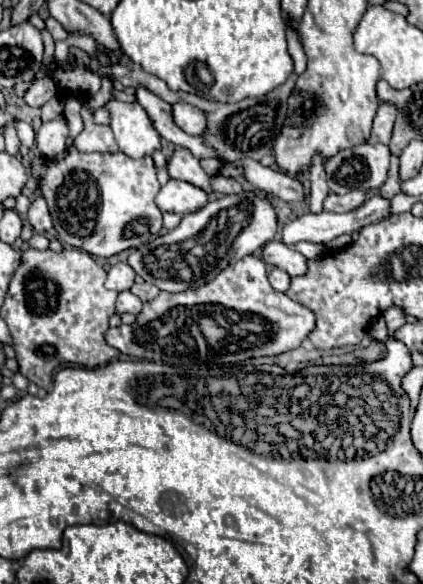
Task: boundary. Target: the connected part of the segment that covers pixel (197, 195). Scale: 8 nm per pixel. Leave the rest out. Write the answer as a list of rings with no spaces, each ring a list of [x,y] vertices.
[[[169,179],[169,183],[161,187],[155,199],[161,211],[173,211],[179,215],[199,211],[201,207],[207,205],[207,201],[209,201],[209,195],[203,189],[177,179]]]

